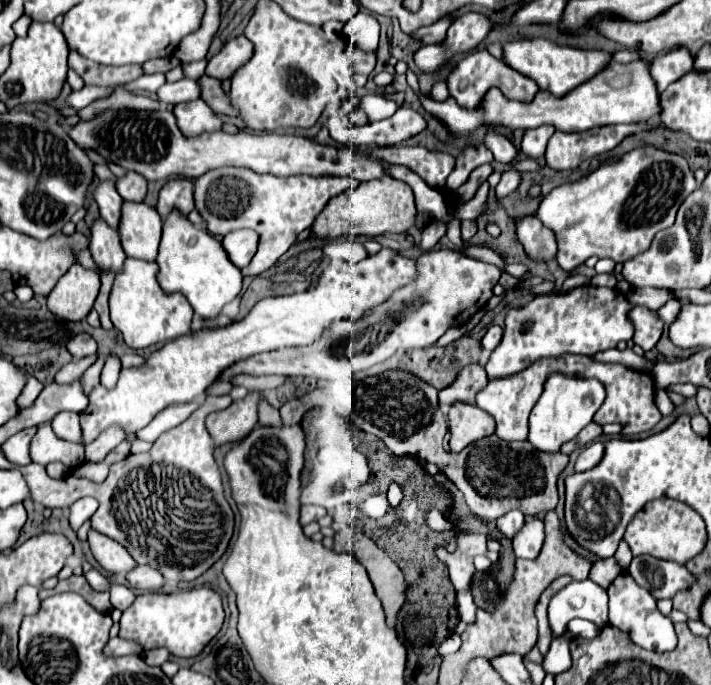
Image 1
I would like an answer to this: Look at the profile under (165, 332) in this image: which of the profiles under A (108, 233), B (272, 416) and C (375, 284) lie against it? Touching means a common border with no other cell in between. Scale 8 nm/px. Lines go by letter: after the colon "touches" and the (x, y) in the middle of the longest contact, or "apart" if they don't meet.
A: touches (121, 265)
B: apart
C: touches (175, 338)

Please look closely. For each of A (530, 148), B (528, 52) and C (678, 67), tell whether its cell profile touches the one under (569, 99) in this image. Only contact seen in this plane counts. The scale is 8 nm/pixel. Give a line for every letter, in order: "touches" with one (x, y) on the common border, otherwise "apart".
A: touches (543, 125)
B: touches (575, 87)
C: touches (653, 78)

